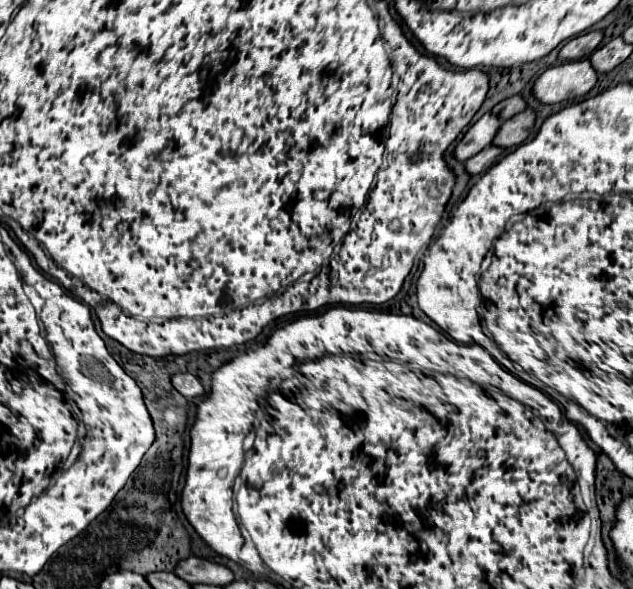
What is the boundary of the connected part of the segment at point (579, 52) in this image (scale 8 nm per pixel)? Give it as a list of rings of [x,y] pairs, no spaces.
[[[586,32],[582,36],[572,38],[562,50],[560,50],[560,58],[562,60],[580,60],[580,58],[588,58],[604,40],[604,32]]]

